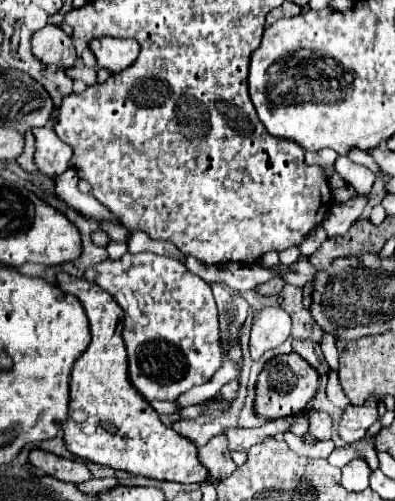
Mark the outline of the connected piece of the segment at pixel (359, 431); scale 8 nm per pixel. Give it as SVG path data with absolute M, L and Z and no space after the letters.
M369 395L369 399L363 405L349 403L343 411L341 423L339 423L339 437L345 443L355 443L365 437L367 429L379 419L377 415L377 397Z

